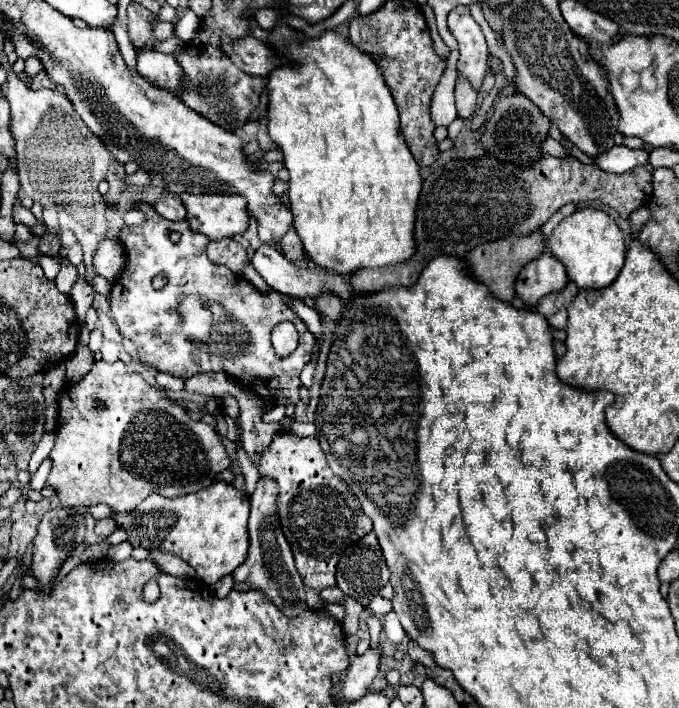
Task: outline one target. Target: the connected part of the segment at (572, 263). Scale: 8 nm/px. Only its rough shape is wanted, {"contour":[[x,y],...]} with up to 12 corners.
{"contour":[[579,209],[547,241],[579,289],[609,287],[625,261],[617,223]]}

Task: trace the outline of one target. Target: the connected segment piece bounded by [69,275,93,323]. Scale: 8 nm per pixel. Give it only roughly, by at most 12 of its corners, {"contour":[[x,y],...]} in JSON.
{"contour":[[85,275],[77,277],[69,293],[81,323],[93,303],[93,291]]}

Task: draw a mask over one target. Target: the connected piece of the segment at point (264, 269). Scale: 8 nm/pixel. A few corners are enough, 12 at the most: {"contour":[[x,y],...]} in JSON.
{"contour":[[273,245],[251,263],[275,291],[317,299],[355,297],[349,277],[297,267]]}

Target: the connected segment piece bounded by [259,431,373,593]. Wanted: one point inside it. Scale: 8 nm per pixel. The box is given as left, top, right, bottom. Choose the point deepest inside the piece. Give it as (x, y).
(320, 516)

